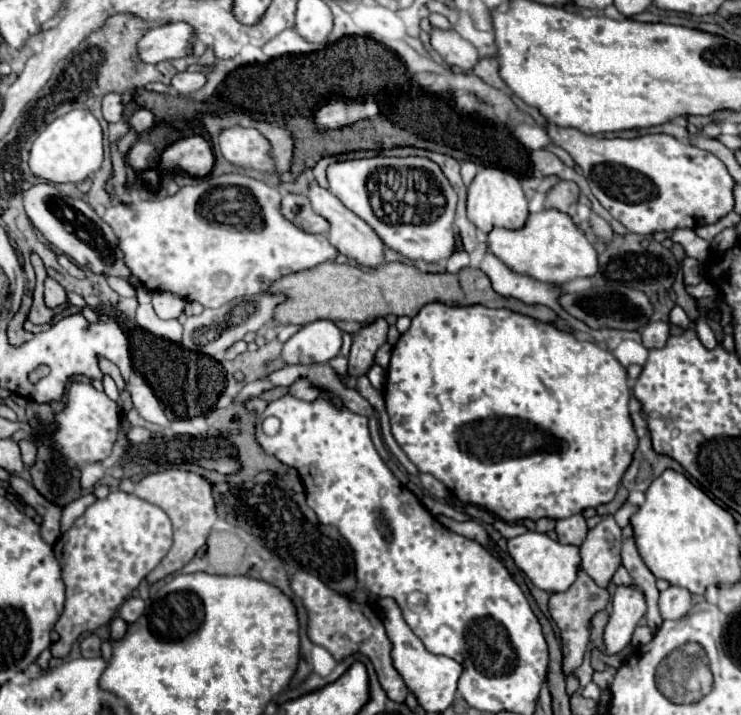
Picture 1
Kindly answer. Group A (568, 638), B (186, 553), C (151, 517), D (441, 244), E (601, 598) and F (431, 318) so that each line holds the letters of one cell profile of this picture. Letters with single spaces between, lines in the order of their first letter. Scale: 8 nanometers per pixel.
A E
B
C
D
F

